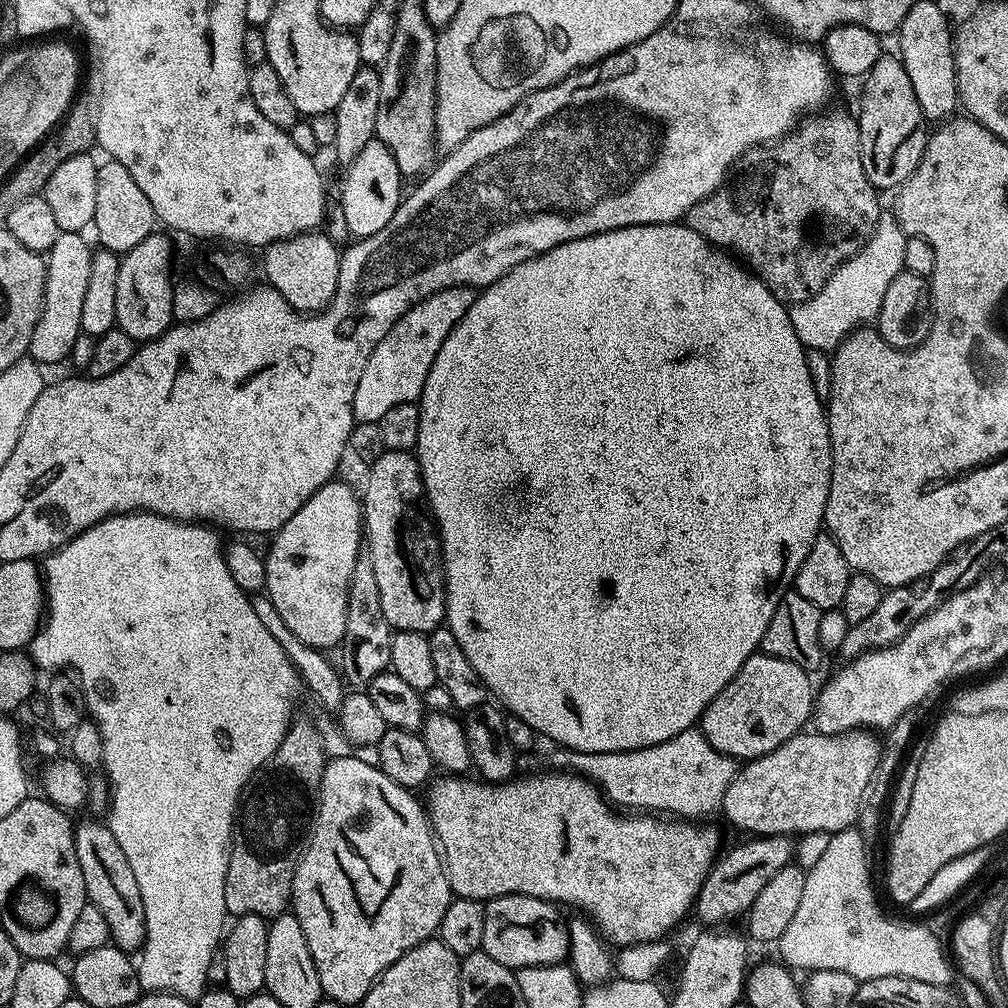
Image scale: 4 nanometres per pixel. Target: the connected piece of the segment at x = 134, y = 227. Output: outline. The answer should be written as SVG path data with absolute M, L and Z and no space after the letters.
M108 158L97 167L98 183L96 197L94 197L94 218L91 227L96 228L96 236L100 239L99 247L109 252L123 254L134 250L142 238L146 238L150 233L157 231L158 221L154 214L154 206L150 206L150 201L146 194L142 194L138 182L122 166L122 162Z

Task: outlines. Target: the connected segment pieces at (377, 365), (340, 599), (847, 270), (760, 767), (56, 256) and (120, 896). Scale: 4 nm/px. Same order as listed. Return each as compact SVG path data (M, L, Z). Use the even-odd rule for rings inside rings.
M447 288L414 307L388 331L386 338L374 346L362 378L358 378L358 390L354 390L352 419L361 424L379 424L382 414L387 414L394 406L417 403L426 386L426 374L434 366L434 358L446 342L450 330L474 306L477 289Z
M333 478L323 484L311 498L287 520L271 537L272 545L264 556L264 586L266 595L279 617L290 626L296 637L302 638L306 646L321 650L335 649L344 639L346 630L346 598L350 586L350 574L354 574L354 562L362 555L364 536L364 513L362 500L348 484Z
M888 210L881 211L872 237L858 250L858 254L851 256L810 298L801 304L791 305L788 317L794 326L794 334L798 334L801 345L805 349L813 348L819 352L833 353L851 332L871 325L882 310L882 298L890 282L898 278L900 272L905 271L906 242L909 235L899 219L892 216Z
M805 730L800 732L794 738L790 738L786 742L782 742L782 746L778 746L778 750L774 750L770 754L760 756L756 760L747 761L737 771L734 782L730 782L730 786L724 795L724 803L722 805L722 813L736 828L748 832L744 834L755 834L756 836L775 836L777 834L789 838L795 837L795 832L824 832L823 834L831 834L840 832L844 828L851 828L857 823L859 814L859 804L862 802L862 794L865 793L866 786L870 783L870 778L878 766L878 760L881 752L881 741L875 740L873 733L868 730L857 730L854 732L843 732L837 736L823 736L821 732L815 730Z
M61 232L45 259L47 270L43 309L31 334L29 357L42 366L58 364L71 357L74 342L81 333L82 303L92 265L92 246L78 232Z
M92 820L85 824L77 823L74 828L74 854L78 854L78 866L82 866L87 903L101 911L102 918L106 918L111 943L126 953L139 953L146 934L142 893L138 890L134 870L130 870L130 862L126 862L126 854L122 854L122 846L118 846L118 838L114 838L107 823L95 824Z

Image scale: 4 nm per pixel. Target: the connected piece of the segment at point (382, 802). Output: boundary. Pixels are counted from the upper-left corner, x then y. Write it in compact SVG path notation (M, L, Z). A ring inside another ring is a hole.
M336 756L324 765L324 773L320 776L318 799L314 804L316 817L310 820L306 839L298 852L296 869L292 871L292 902L290 911L302 925L302 934L306 934L306 946L310 946L310 958L314 958L314 966L318 970L318 982L322 982L322 990L327 999L338 1002L341 1006L359 1005L364 995L375 986L380 975L385 972L402 954L418 946L423 940L431 940L440 931L442 914L452 905L454 899L452 887L444 873L444 862L440 855L435 836L432 835L432 825L428 822L425 805L415 800L409 789L398 786L379 766L356 756Z

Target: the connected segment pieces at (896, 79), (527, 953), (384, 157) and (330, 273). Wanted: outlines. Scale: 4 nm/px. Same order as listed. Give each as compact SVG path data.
M881 54L878 62L863 77L864 93L860 96L860 153L862 154L862 170L866 170L866 178L877 190L889 188L895 190L907 182L918 170L922 162L924 148L928 145L930 135L922 114L922 106L918 106L918 97L914 95L914 86L910 86L910 78L906 74L906 66L899 55Z
M510 894L496 896L484 904L486 926L482 930L482 951L494 962L513 970L559 964L568 958L568 925L558 913L557 905L533 896Z
M374 138L362 146L358 158L348 163L345 172L348 173L344 176L344 189L340 192L340 212L344 215L344 224L355 238L374 237L382 226L386 226L386 222L390 222L390 218L394 218L394 210L398 210L402 199L402 177L398 164L387 146Z
M320 230L303 232L297 236L291 236L285 240L274 242L263 249L264 276L268 279L265 281L274 290L278 290L278 294L282 294L282 298L286 298L286 302L290 302L290 306L295 312L305 314L323 312L336 293L338 274L342 270L342 252L336 249L336 244L330 237L323 236L322 233L323 231Z

